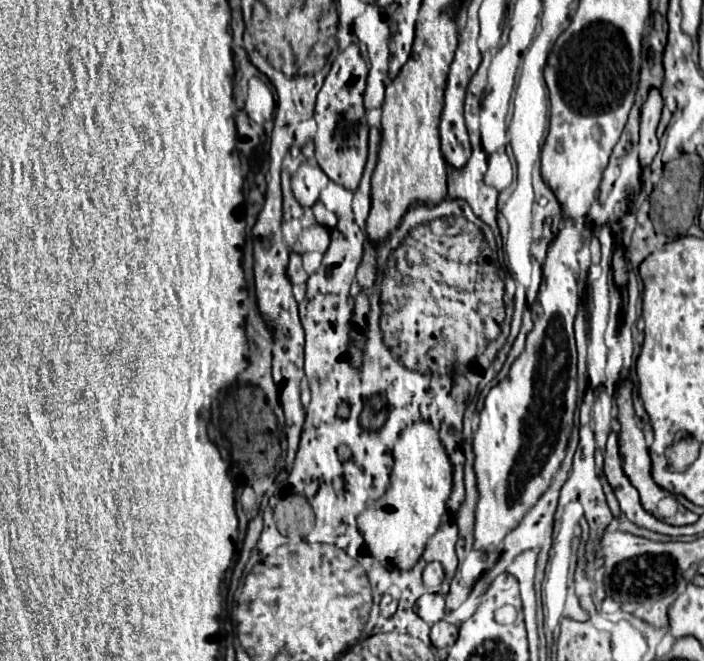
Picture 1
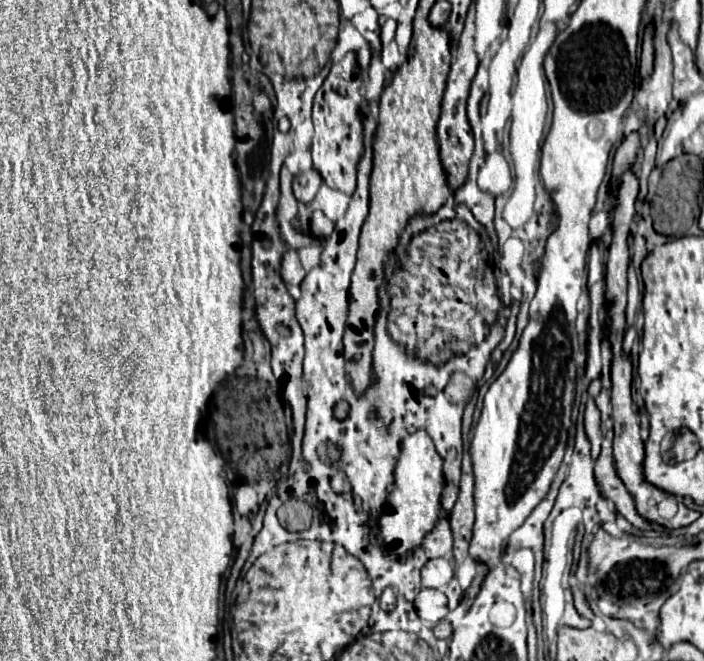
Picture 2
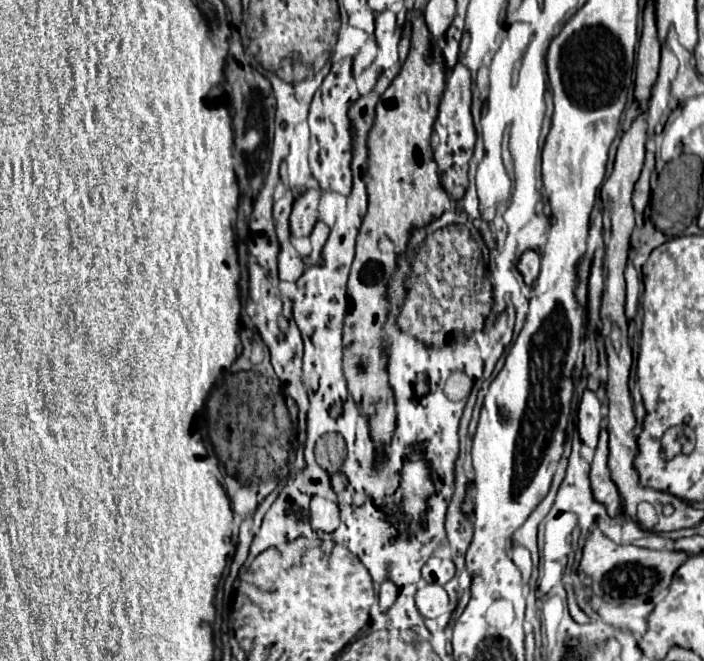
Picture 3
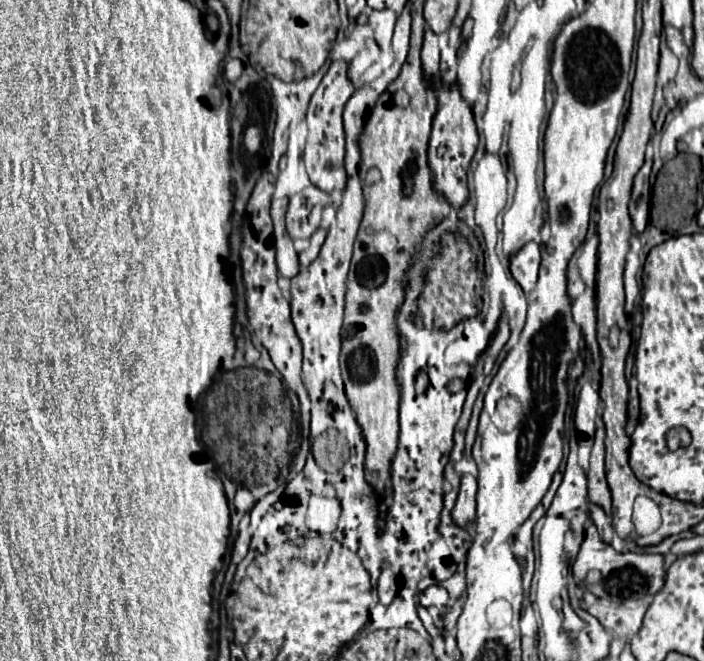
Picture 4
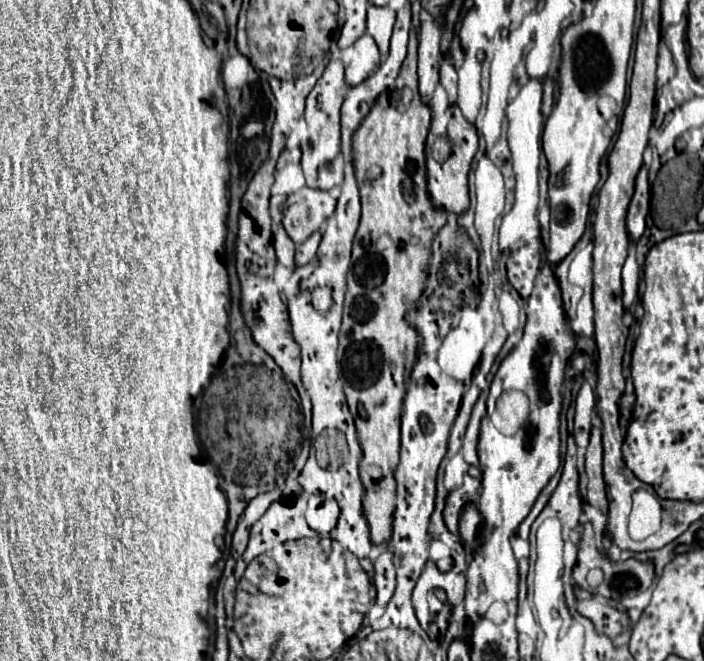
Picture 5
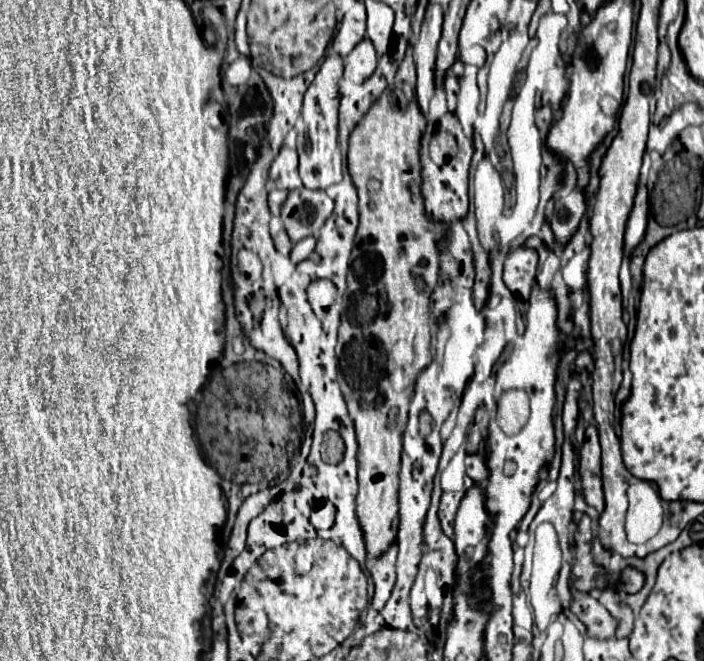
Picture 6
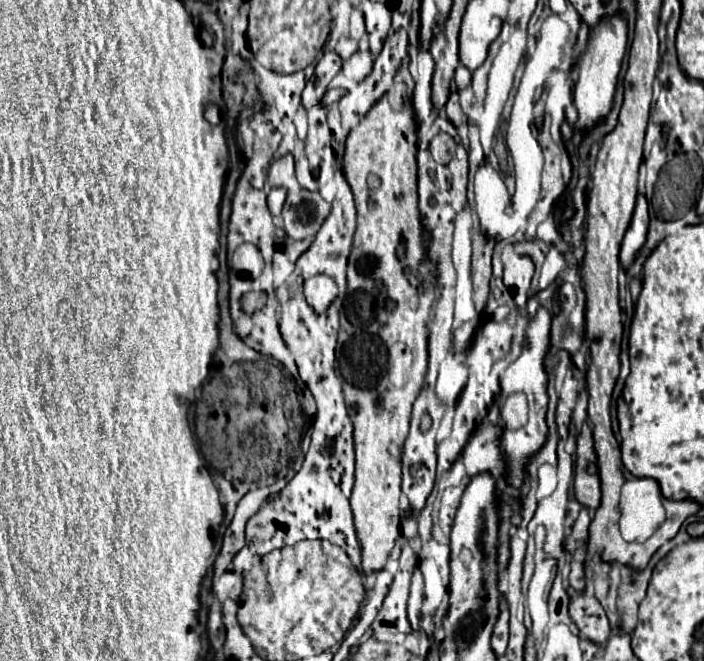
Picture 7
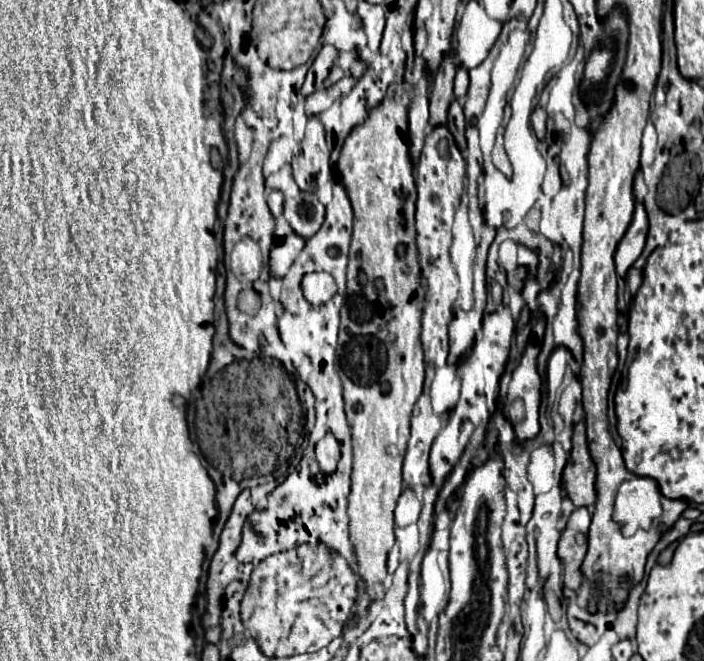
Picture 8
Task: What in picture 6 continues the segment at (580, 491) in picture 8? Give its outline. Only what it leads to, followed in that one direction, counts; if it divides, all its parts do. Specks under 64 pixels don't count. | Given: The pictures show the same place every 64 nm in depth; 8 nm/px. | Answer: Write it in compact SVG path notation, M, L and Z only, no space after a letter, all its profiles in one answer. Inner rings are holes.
M592 422L586 426L584 444L580 448L578 472L580 472L582 496L586 504L602 512L604 492L602 492L602 474L600 474L600 444L598 444L598 430Z

